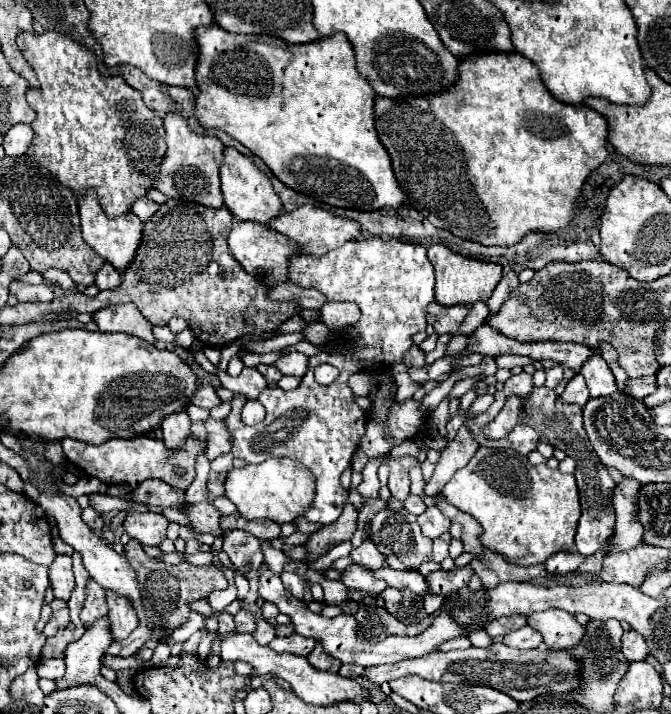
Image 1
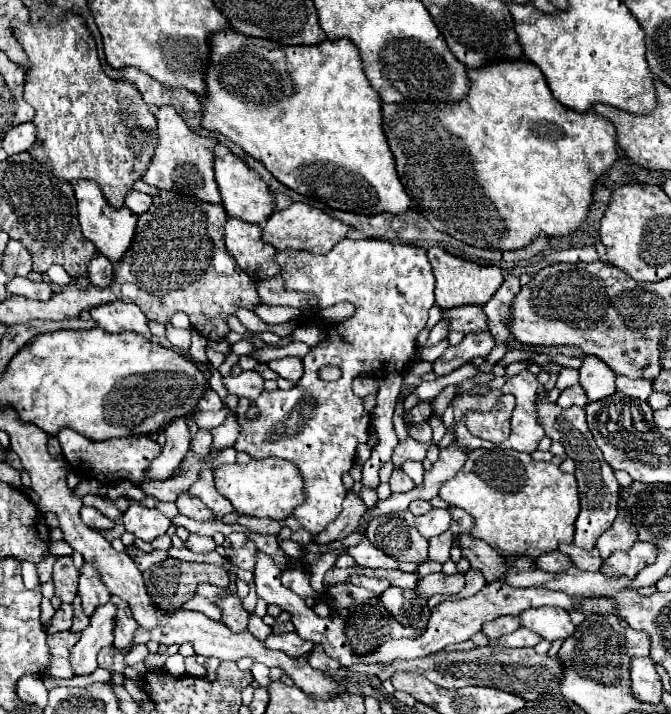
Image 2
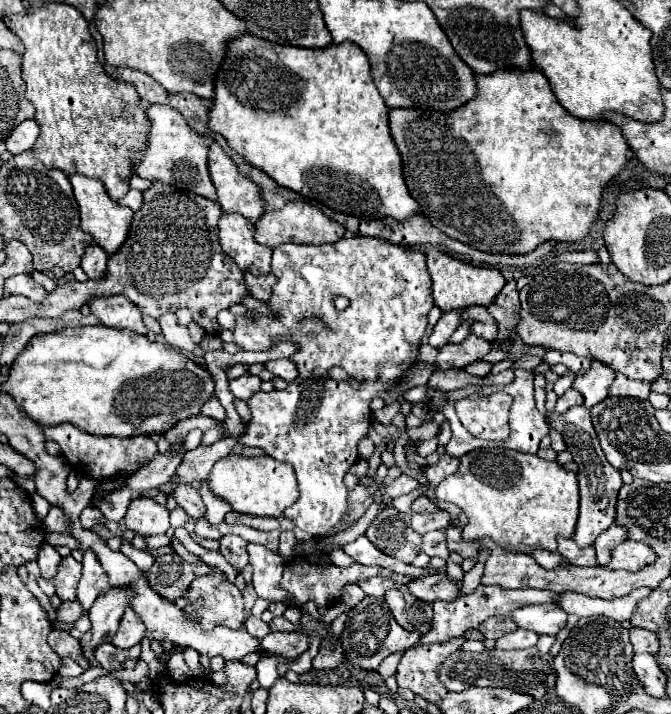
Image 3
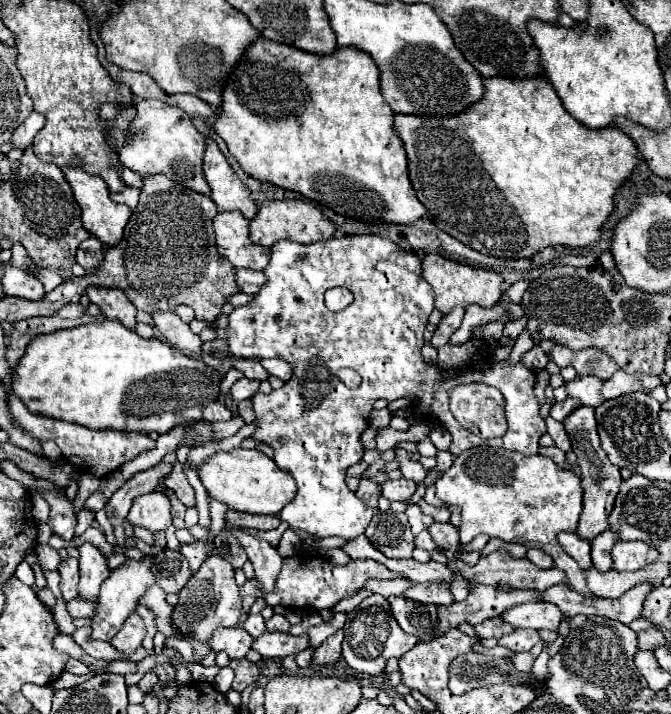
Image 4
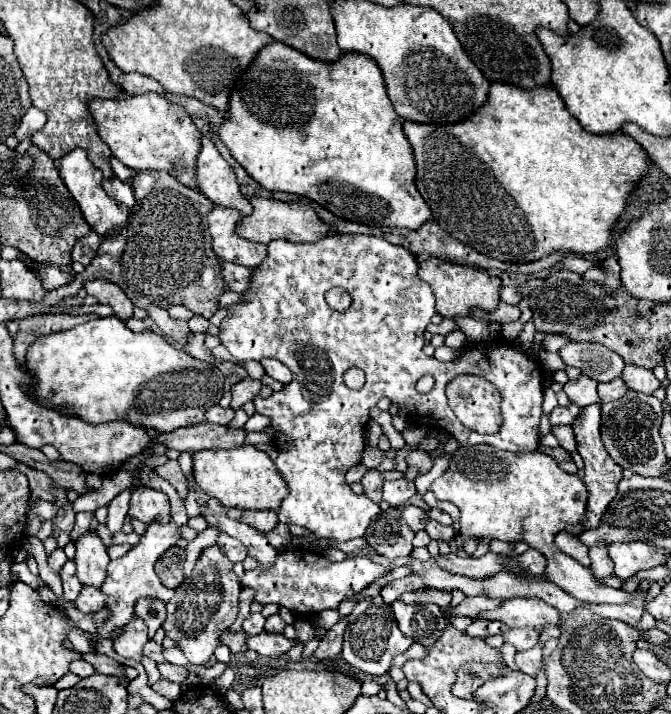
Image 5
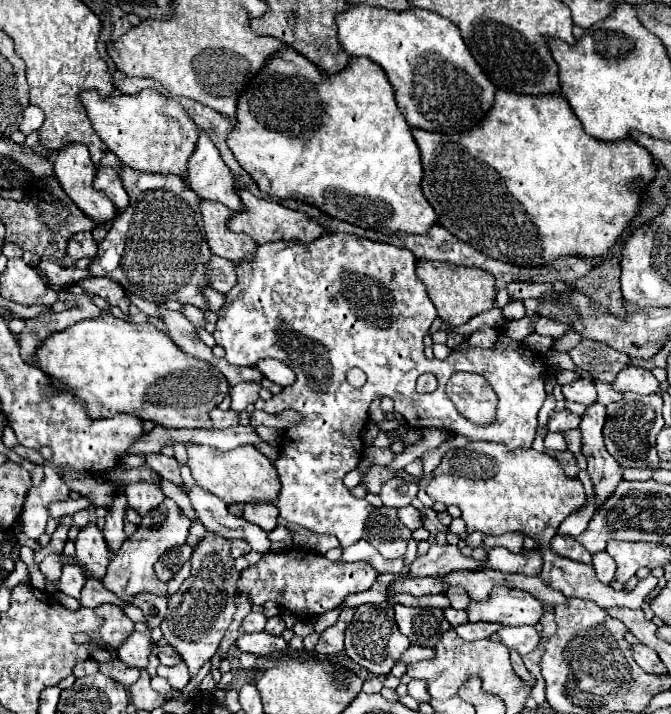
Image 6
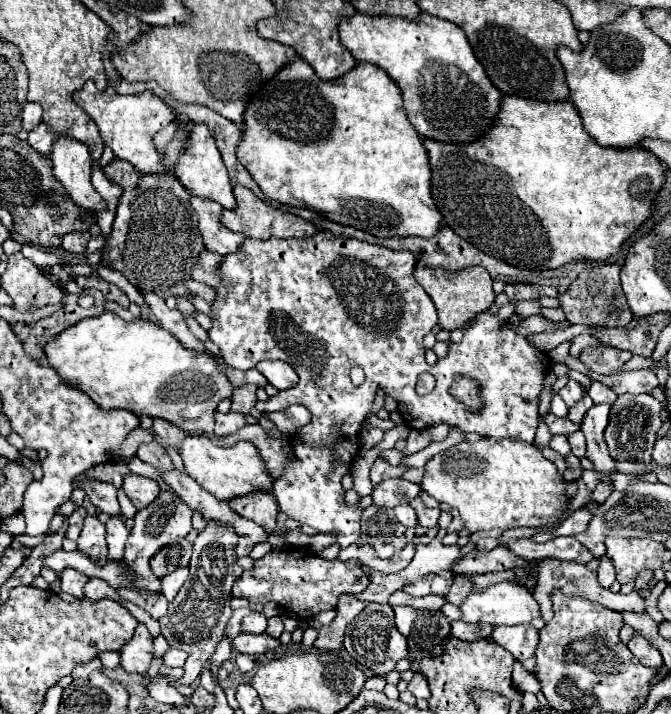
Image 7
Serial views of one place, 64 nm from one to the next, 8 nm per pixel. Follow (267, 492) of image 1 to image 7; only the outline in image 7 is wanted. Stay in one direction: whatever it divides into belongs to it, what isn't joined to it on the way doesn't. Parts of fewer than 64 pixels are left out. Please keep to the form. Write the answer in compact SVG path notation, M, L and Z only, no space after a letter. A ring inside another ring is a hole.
M186 436L180 446L182 462L188 470L188 474L208 492L212 492L218 500L232 500L236 496L246 496L252 492L272 492L272 476L268 476L268 470L264 468L264 460L260 452L250 442L240 442L232 448L220 448L214 446L204 436Z

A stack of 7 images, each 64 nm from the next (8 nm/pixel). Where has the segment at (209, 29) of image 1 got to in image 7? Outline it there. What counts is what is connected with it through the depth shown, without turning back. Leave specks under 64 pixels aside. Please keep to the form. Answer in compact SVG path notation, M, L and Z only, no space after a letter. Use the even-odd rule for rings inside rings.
M296 56L292 64L286 64L276 76L272 76L272 82L264 82L256 94L250 98L248 108L244 112L244 130L242 138L238 142L238 160L246 166L254 182L260 186L266 198L276 200L280 204L292 204L292 206L304 206L310 210L316 210L324 214L328 220L338 224L348 224L354 228L360 228L364 232L370 232L380 238L392 238L392 236L420 236L430 238L434 232L442 226L442 216L432 200L430 194L430 166L428 166L428 152L422 144L422 138L414 132L414 126L408 122L404 108L402 108L402 96L400 88L386 76L386 72L378 66L372 66L368 62L358 62L350 72L346 72L340 78L334 80L320 80L314 72L314 68Z

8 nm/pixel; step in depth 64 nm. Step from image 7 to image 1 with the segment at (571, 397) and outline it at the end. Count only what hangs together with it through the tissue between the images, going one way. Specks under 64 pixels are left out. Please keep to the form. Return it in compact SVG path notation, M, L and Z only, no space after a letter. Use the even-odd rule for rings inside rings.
M600 354L592 356L584 368L580 370L580 374L586 378L588 390L590 390L590 398L600 398L600 396L610 396L618 390L616 382L614 382L614 374L608 368L608 364L604 362L604 358Z

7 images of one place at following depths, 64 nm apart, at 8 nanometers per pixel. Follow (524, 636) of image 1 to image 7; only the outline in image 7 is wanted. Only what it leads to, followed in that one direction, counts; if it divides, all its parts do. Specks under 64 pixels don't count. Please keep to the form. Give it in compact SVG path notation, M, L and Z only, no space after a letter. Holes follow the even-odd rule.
M532 624L496 626L492 638L502 648L506 648L516 660L526 660L534 656L534 650L538 646L538 630Z

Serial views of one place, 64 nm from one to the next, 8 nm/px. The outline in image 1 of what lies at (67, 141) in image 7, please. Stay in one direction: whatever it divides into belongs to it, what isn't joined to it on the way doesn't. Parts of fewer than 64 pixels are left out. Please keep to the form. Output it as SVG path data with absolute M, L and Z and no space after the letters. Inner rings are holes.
M90 190L84 196L78 196L78 206L80 206L80 220L82 220L82 238L84 242L106 262L110 262L114 268L120 272L132 264L132 256L136 256L136 248L140 246L140 232L144 230L142 222L134 214L118 216L118 218L106 218L104 210L100 208L96 200L96 192Z

